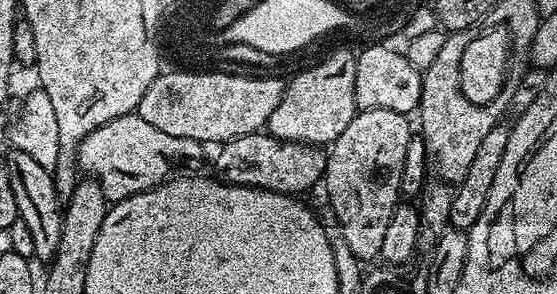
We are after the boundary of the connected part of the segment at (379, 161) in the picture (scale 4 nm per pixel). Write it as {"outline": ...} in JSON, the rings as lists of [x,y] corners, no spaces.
{"outline":[[[364,108],[356,111],[353,122],[341,130],[326,153],[325,185],[335,220],[339,223],[338,231],[361,262],[379,256],[385,230],[401,200],[401,170],[405,166],[405,150],[409,150],[413,135],[407,120],[410,119],[397,110]]]}

